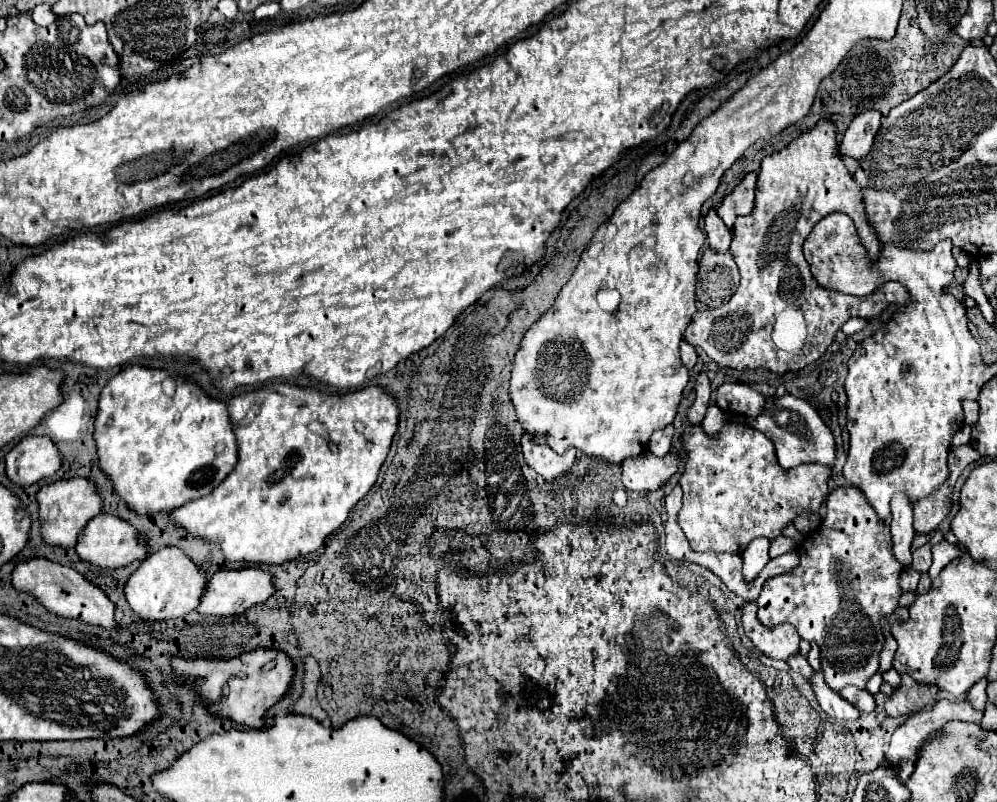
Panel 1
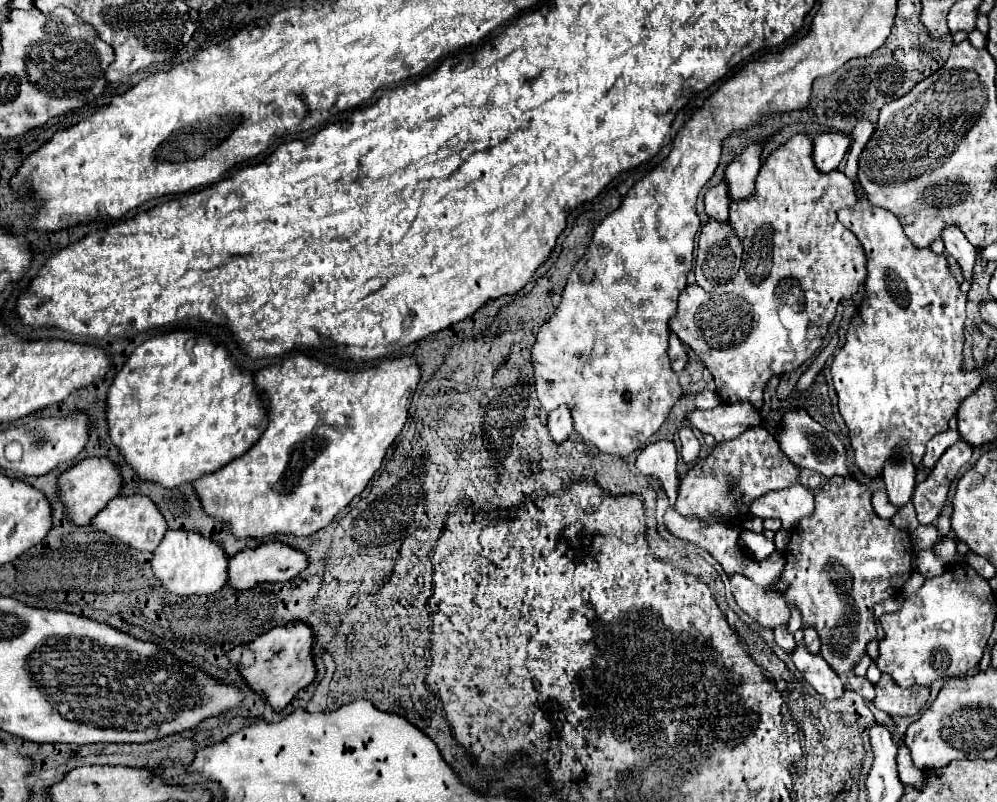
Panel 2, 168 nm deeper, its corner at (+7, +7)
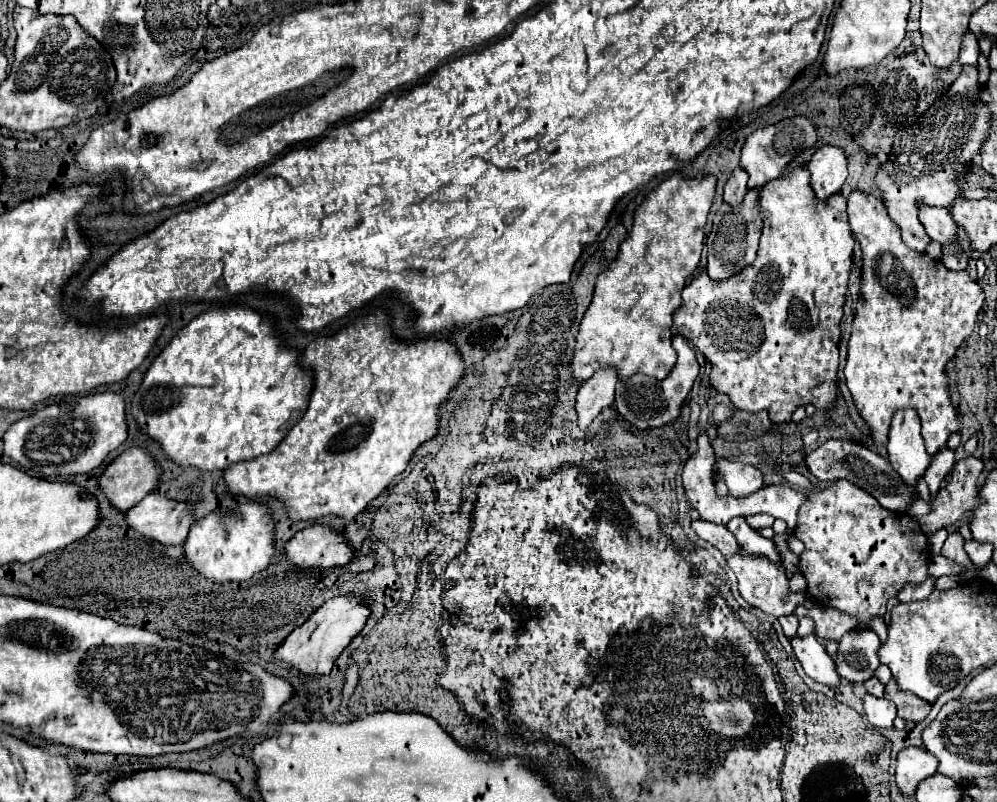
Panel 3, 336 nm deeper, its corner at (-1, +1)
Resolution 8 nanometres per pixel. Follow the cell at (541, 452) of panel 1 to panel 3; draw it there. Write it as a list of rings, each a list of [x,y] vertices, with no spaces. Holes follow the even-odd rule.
[[[599,369],[591,379],[587,379],[577,395],[577,417],[579,429],[587,429],[591,421],[613,403],[617,383],[617,369]]]

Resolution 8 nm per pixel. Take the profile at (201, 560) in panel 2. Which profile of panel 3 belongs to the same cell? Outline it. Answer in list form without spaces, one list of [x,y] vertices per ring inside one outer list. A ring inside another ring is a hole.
[[[247,501],[225,515],[213,513],[211,517],[203,517],[203,521],[197,521],[189,531],[185,557],[203,577],[217,583],[245,581],[253,577],[275,557],[275,523],[269,507],[265,503]]]

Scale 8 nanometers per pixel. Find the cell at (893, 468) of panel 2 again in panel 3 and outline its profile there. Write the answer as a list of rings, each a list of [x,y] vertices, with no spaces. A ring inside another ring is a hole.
[[[899,409],[899,411],[893,413],[891,427],[889,427],[887,451],[889,451],[891,465],[903,477],[903,481],[907,485],[915,485],[917,483],[917,475],[923,475],[925,469],[929,467],[929,455],[925,451],[923,437],[921,437],[921,421],[919,421],[919,415],[915,413],[915,409]]]

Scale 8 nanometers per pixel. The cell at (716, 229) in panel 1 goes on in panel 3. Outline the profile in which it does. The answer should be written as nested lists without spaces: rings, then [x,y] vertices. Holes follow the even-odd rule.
[[[735,167],[729,181],[725,183],[725,195],[723,201],[727,201],[729,205],[739,205],[747,193],[747,171],[743,171],[741,167]]]

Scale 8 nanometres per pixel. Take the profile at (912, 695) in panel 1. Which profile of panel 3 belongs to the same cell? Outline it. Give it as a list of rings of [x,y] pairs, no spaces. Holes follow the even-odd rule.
[[[895,679],[885,685],[885,699],[897,705],[897,715],[905,721],[923,721],[931,711],[931,705],[927,701],[915,697],[913,693],[901,691]]]

